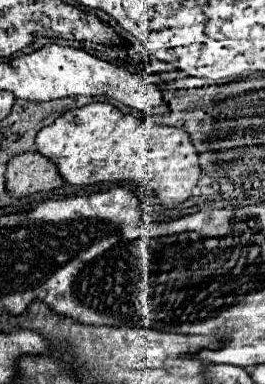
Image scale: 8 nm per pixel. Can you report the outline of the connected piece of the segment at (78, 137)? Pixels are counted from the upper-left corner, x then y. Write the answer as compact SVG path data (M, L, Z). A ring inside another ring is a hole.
M90 103L60 115L36 135L36 151L52 159L70 185L136 181L156 193L168 209L186 201L200 179L198 153L184 129L124 115L110 103Z

